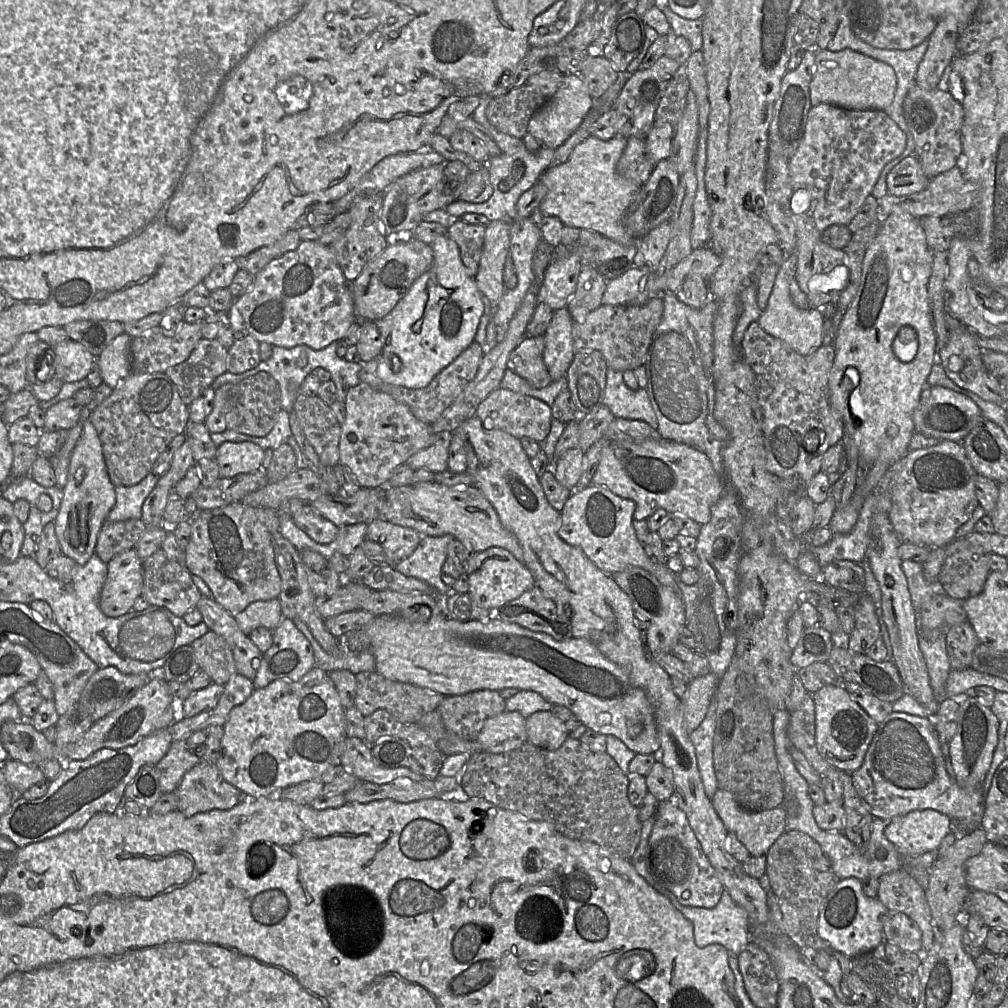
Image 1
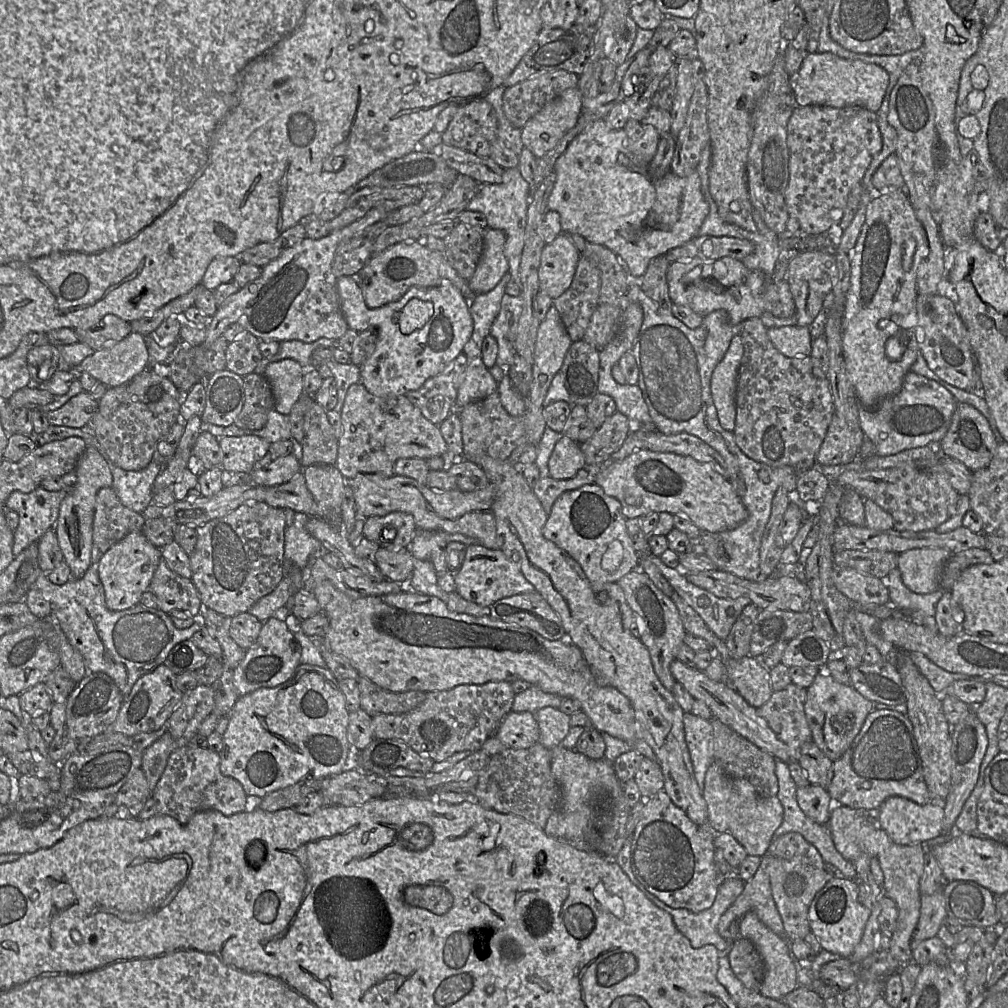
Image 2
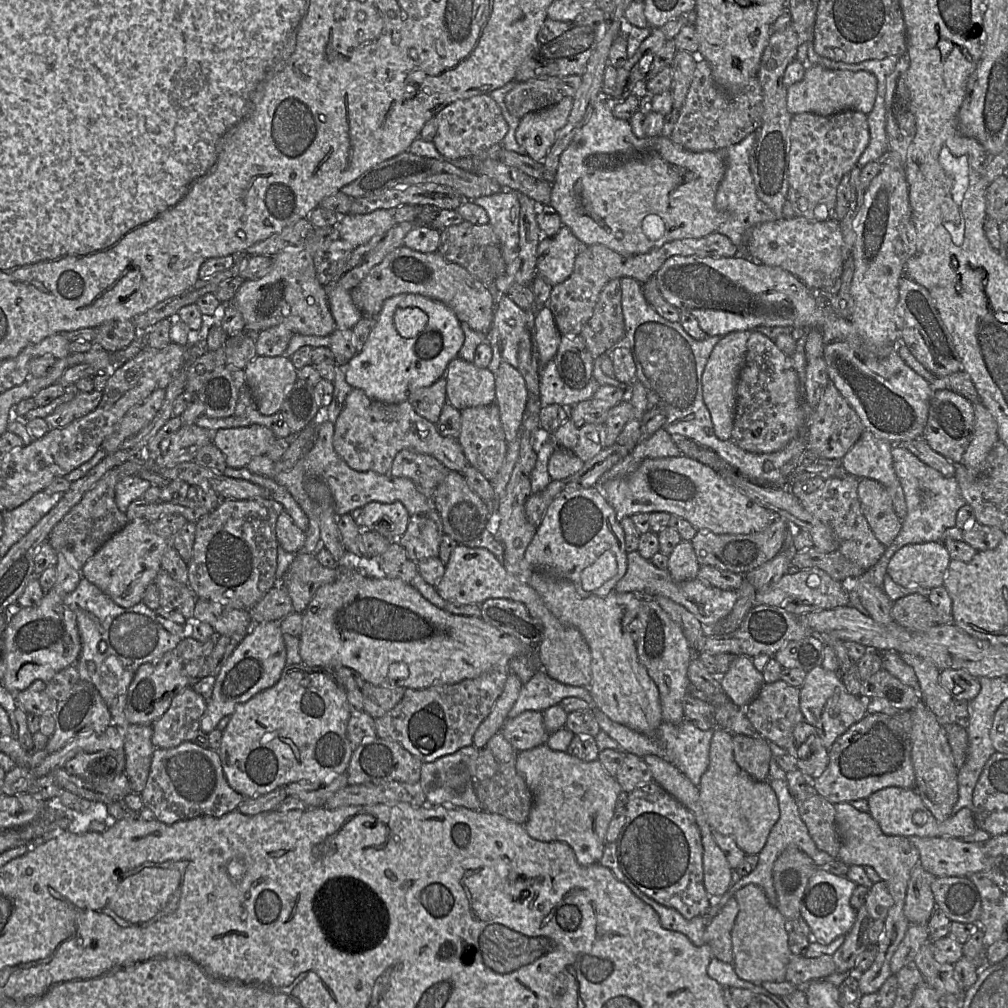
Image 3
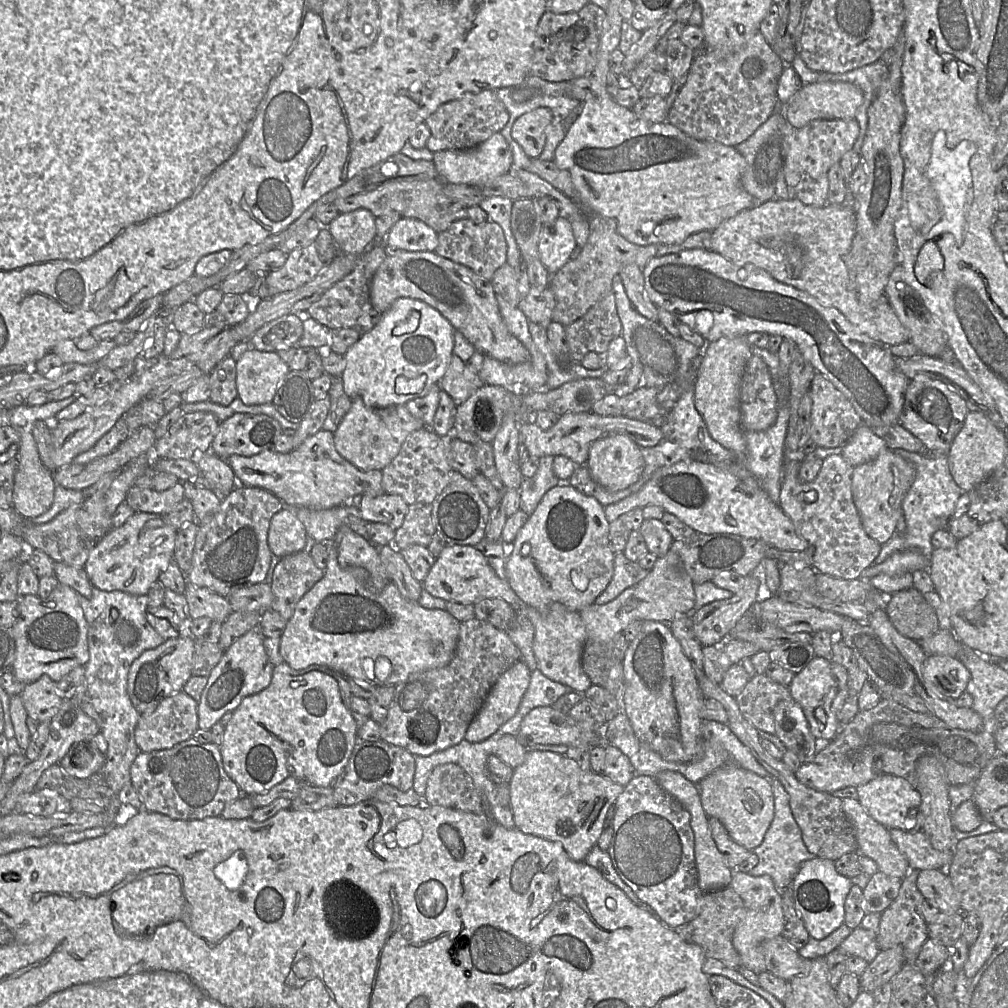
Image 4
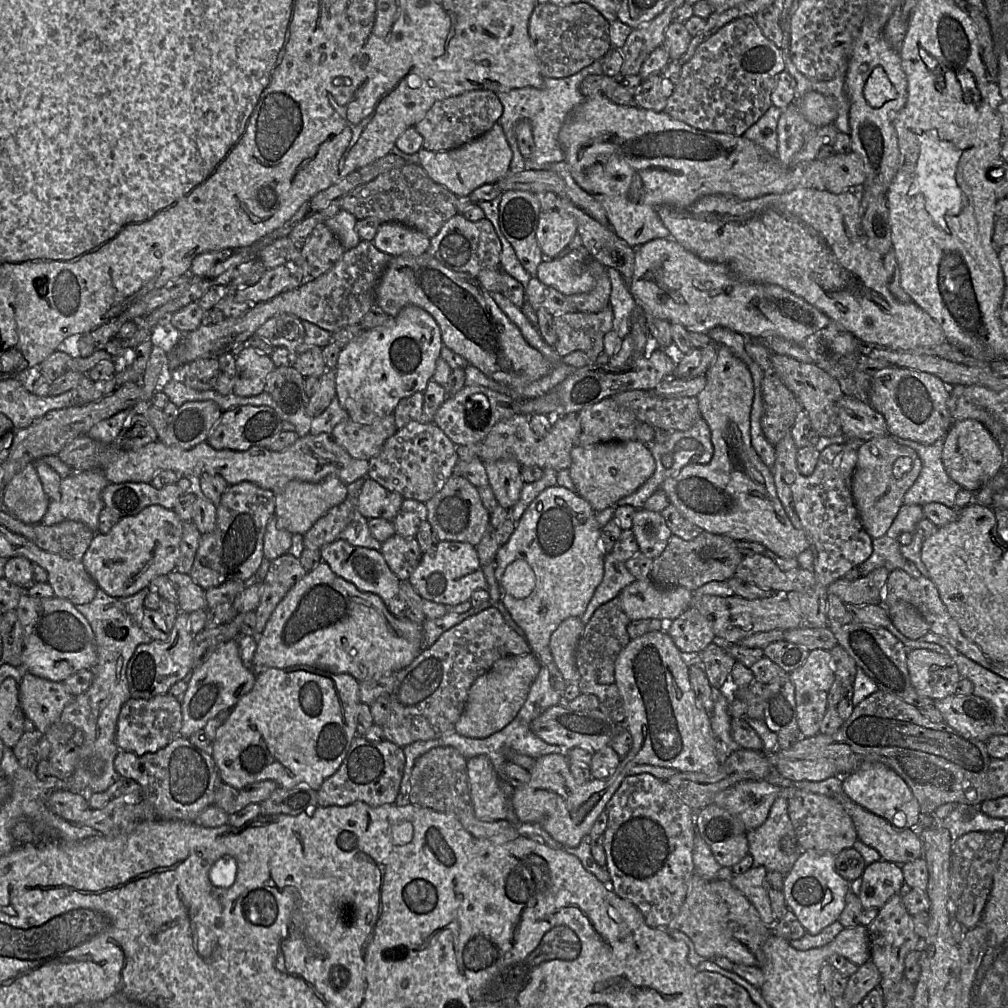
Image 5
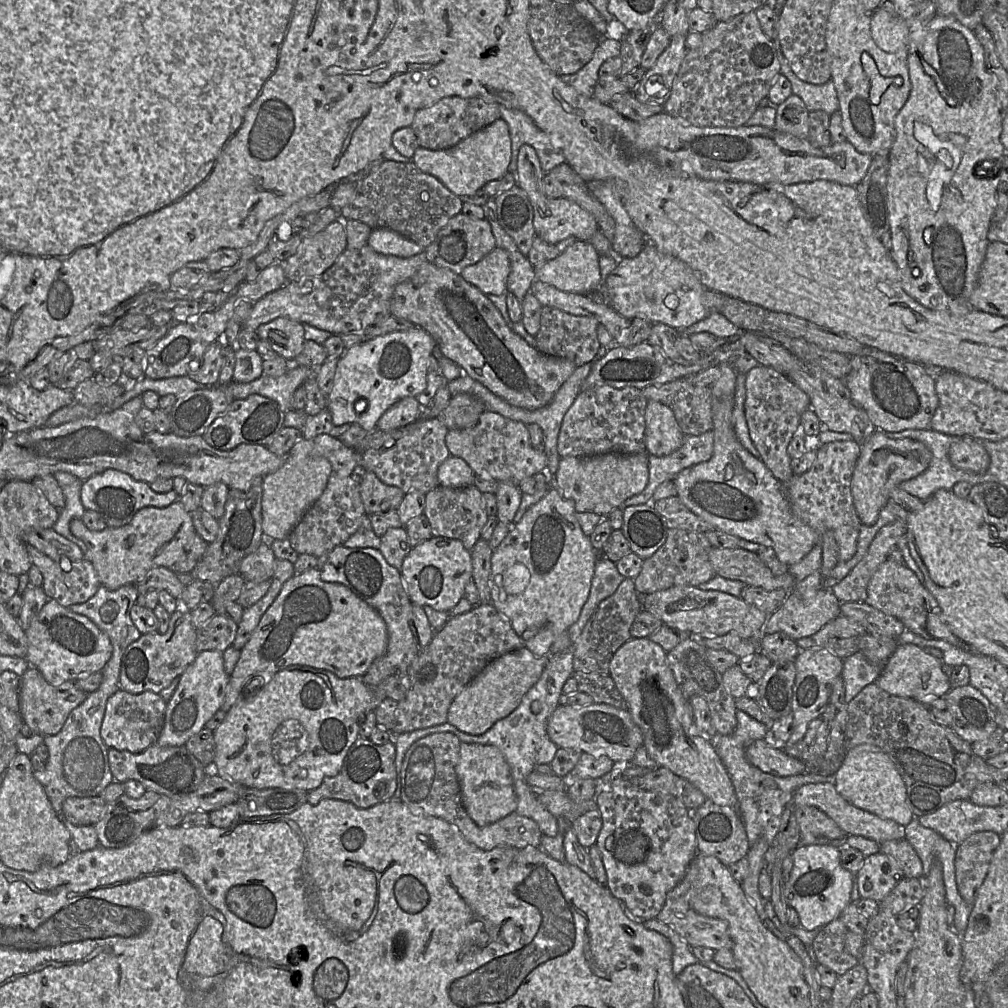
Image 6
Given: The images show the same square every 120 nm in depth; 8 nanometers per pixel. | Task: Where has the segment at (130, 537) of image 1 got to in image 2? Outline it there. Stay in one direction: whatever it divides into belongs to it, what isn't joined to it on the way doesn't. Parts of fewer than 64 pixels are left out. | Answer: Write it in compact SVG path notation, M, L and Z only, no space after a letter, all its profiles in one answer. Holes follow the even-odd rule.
M112 487L101 488L95 501L91 562L98 563L112 545L129 533L142 531L145 522L141 513L122 505Z

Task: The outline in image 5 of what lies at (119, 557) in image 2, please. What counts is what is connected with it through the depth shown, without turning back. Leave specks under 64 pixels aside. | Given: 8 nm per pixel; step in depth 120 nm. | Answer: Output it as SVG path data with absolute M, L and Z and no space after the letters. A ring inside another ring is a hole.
M150 505L134 516L120 518L108 533L96 533L85 552L82 563L100 589L112 597L127 597L143 588L159 575L175 570L180 552L183 521L173 509Z

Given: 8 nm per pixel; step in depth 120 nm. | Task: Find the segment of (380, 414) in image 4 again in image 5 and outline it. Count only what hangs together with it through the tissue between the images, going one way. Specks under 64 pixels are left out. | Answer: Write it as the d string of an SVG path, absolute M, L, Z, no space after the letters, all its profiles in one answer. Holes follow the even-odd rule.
M392 413L371 424L360 424L348 418L335 426L331 437L353 458L368 461L379 454L385 441L397 430Z

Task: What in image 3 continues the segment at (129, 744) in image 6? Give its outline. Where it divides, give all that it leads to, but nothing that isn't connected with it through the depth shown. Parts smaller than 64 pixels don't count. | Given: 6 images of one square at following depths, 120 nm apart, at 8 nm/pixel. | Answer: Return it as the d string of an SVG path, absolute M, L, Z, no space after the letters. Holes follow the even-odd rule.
M186 687L172 700L166 712L152 723L152 744L173 748L197 736L207 701L192 687Z

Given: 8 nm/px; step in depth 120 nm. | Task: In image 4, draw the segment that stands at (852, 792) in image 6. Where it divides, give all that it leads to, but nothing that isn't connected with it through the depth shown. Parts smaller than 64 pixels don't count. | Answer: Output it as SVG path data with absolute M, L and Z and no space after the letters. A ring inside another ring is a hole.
M880 774L871 781L856 787L857 800L867 813L888 830L900 829L915 833L922 830L924 815L921 796L907 780L891 774Z

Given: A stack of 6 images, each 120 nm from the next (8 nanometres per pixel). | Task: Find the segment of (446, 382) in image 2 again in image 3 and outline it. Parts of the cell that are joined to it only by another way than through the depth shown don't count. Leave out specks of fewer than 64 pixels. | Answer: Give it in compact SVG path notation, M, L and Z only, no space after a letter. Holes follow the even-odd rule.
M445 375L429 387L413 392L408 398L408 401L418 415L436 424L442 408L447 402Z

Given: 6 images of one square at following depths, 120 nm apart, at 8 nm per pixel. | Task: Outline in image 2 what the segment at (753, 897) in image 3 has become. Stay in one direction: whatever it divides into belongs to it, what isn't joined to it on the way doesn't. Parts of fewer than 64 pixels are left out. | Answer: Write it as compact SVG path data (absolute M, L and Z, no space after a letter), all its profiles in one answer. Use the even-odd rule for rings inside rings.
M753 911L746 912L739 920L739 936L750 940L759 951L766 968L766 974L759 992L768 998L781 1000L798 986L797 968L792 958L789 941L763 924Z

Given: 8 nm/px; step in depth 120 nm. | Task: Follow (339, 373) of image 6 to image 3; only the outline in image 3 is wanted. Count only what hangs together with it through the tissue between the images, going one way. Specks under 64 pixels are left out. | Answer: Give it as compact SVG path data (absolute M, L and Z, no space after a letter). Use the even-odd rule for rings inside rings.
M403 293L403 294L399 294L391 298L388 298L387 300L384 301L381 311L379 312L377 316L375 316L374 327L365 345L363 346L362 350L357 352L354 355L354 357L346 365L340 365L340 366L345 366L344 370L345 370L346 381L352 388L358 388L358 389L363 390L364 393L373 400L378 400L378 401L385 402L385 403L401 403L403 401L408 400L408 398L413 392L421 388L429 387L439 378L444 376L449 362L452 359L457 357L458 352L463 345L463 342L464 342L464 333L461 328L461 322L459 321L455 313L448 306L446 306L444 303L440 301L430 299L420 294ZM407 307L417 307L419 311L426 313L428 317L428 321L424 329L413 338L403 338L402 336L400 336L394 325L394 314L396 310L399 308L407 308Z

